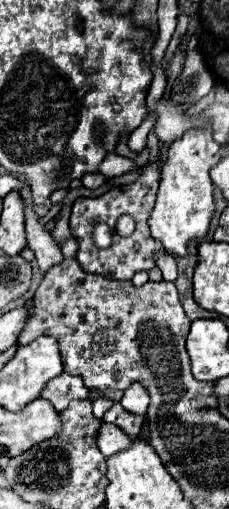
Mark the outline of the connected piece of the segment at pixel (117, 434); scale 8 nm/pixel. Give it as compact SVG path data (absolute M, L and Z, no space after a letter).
M103 422L99 438L97 438L97 446L103 452L103 456L109 458L109 456L113 456L113 454L129 448L131 446L131 438L123 430L115 428L113 424Z

